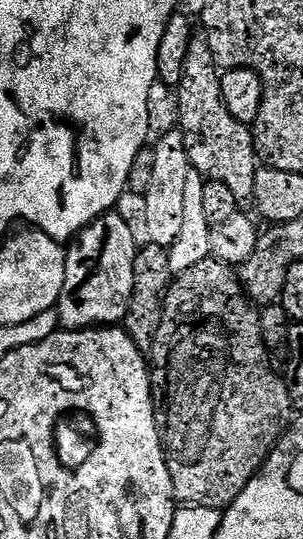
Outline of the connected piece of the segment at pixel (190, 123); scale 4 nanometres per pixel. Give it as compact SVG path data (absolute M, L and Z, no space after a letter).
M202 32L196 33L186 55L185 74L177 86L180 102L177 128L183 133L192 169L198 169L208 181L216 180L229 186L239 206L250 205L255 198L257 174L261 167L255 150L255 133L229 114L229 106L225 106L221 94L220 75L220 69L209 50L207 36Z

